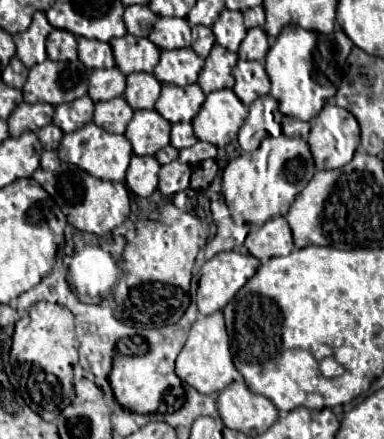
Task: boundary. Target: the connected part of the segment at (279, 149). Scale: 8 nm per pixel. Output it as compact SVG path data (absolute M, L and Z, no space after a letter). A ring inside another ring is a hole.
M268 136L258 150L246 152L228 162L222 171L222 194L236 224L248 222L262 226L268 218L286 216L296 194L314 176L314 160L308 144L302 138Z

